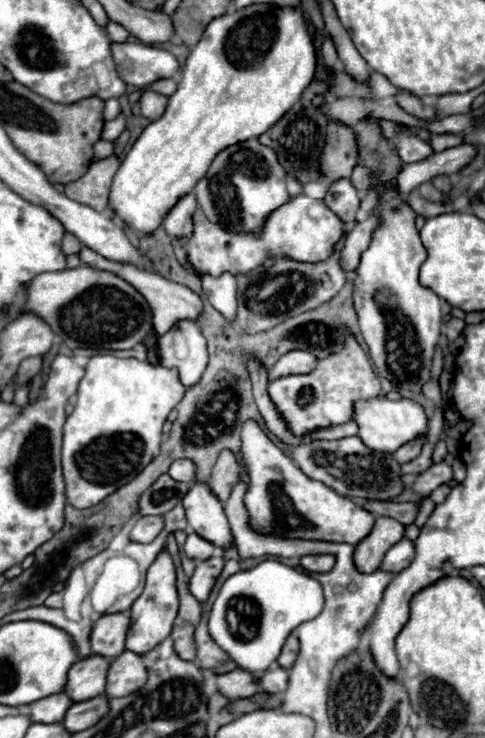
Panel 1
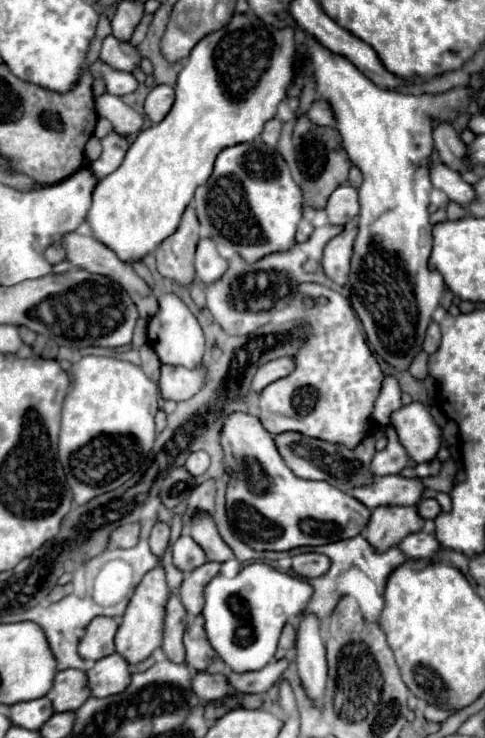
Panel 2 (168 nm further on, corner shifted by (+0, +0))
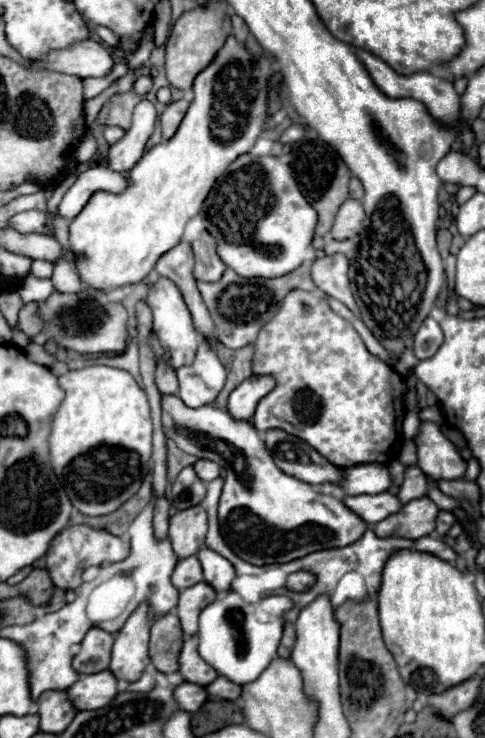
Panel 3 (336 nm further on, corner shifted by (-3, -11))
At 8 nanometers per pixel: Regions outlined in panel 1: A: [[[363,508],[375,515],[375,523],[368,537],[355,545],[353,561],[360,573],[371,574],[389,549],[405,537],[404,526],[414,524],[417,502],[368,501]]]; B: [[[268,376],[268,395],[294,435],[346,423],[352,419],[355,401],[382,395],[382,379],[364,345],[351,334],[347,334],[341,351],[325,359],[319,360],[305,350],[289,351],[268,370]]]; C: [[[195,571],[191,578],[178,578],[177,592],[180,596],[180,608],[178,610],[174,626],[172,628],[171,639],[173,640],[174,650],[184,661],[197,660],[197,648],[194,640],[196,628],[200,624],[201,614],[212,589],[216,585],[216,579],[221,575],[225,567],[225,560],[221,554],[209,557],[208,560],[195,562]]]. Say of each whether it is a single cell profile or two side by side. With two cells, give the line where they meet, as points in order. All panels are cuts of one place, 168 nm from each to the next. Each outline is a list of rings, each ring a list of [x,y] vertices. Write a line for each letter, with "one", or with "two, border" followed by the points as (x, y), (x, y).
A: two, border (375, 516), (389, 516), (404, 525)
B: two, border (318, 359), (315, 367), (307, 373), (282, 375), (269, 380)
C: two, border (188, 579), (188, 590), (203, 605)

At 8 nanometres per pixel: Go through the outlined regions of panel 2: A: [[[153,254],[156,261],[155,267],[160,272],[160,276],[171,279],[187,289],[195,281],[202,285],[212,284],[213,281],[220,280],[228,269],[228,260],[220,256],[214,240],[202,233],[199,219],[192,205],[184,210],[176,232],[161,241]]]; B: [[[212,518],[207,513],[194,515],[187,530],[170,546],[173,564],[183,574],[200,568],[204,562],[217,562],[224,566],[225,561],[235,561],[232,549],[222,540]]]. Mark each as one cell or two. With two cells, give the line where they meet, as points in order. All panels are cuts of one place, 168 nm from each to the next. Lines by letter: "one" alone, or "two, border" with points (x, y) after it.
A: two, border (203, 234), (197, 241), (194, 253), (194, 271), (197, 280)
B: two, border (187, 530), (191, 538), (202, 549), (207, 561)

